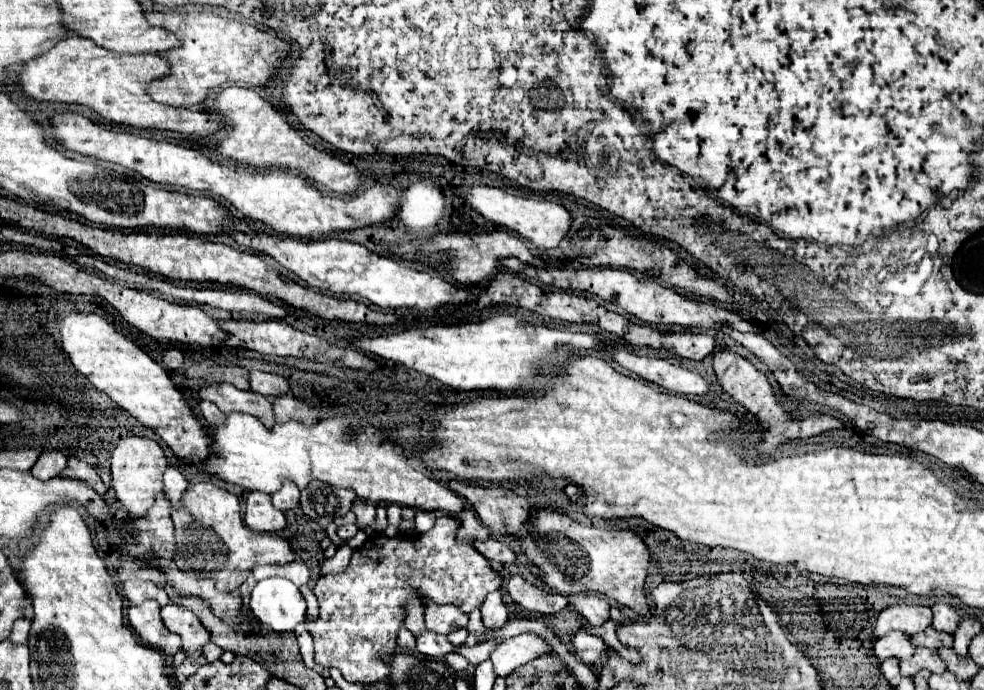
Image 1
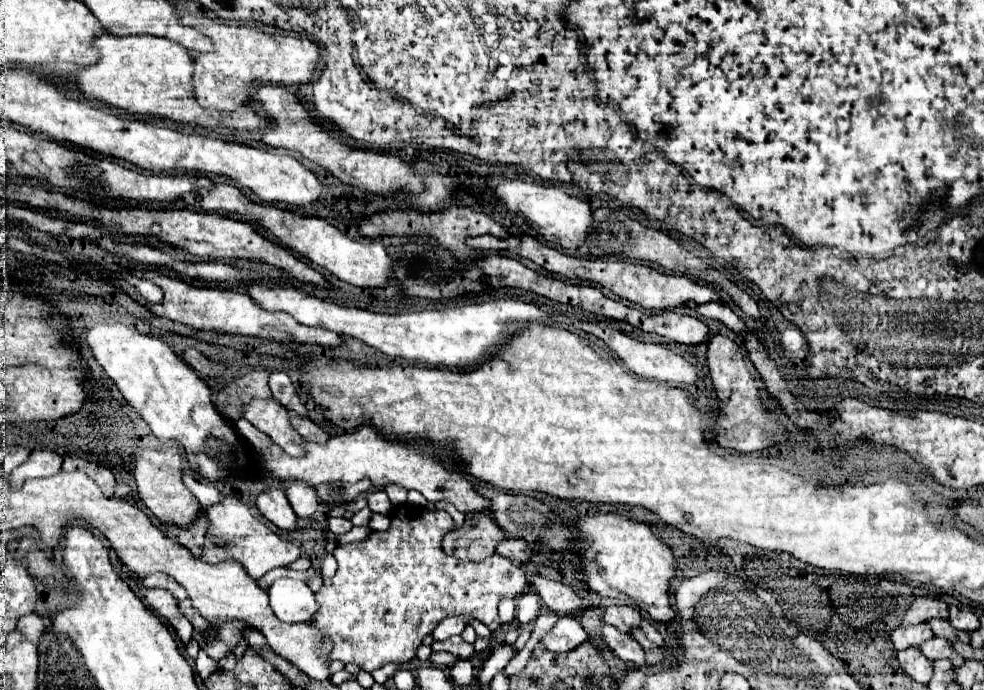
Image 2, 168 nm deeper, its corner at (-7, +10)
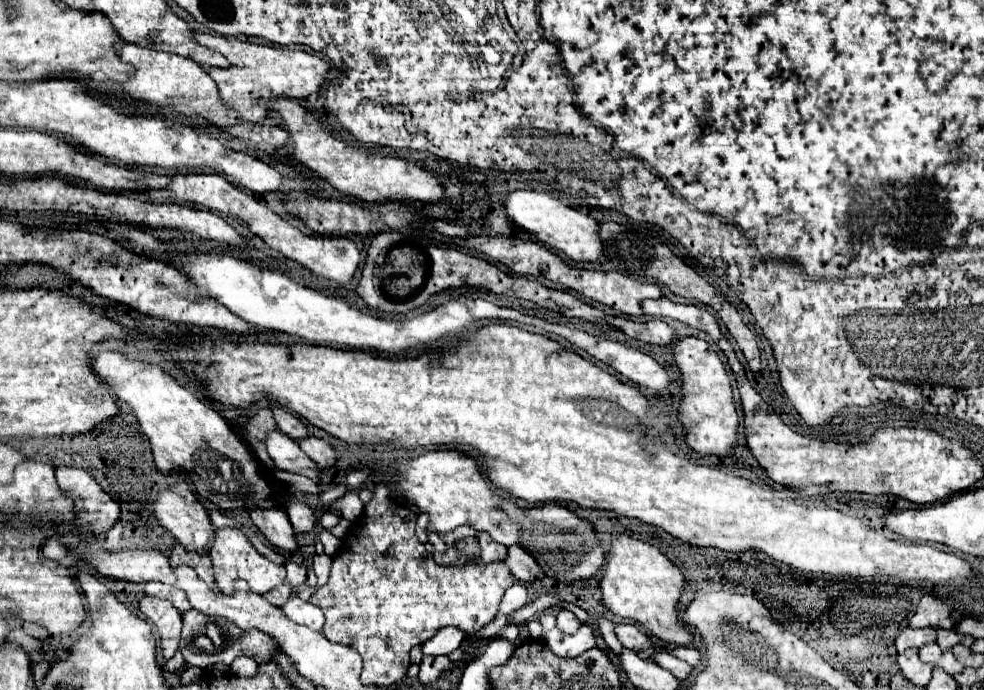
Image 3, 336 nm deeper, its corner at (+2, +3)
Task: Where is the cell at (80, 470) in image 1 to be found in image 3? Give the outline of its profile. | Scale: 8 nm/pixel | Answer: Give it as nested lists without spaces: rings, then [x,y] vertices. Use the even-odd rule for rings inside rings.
[[[57,467],[55,477],[61,491],[73,499],[75,515],[87,531],[105,533],[119,519],[119,505],[87,471],[77,467]]]

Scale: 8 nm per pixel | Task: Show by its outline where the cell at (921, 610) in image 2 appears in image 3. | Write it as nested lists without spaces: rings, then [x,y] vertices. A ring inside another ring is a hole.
[[[925,595],[919,601],[919,607],[917,607],[915,615],[911,617],[909,625],[911,627],[941,627],[941,629],[951,629],[953,621],[951,621],[949,613],[951,613],[951,609],[945,603],[941,603],[939,599],[935,599],[931,595]]]

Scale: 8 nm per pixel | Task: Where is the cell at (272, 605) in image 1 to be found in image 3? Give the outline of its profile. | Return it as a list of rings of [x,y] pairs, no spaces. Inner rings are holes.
[[[291,595],[281,607],[279,607],[289,619],[293,619],[295,623],[299,625],[307,625],[311,627],[313,631],[321,631],[323,627],[323,611],[319,611],[319,607],[307,603],[307,601],[301,601],[297,595]]]

